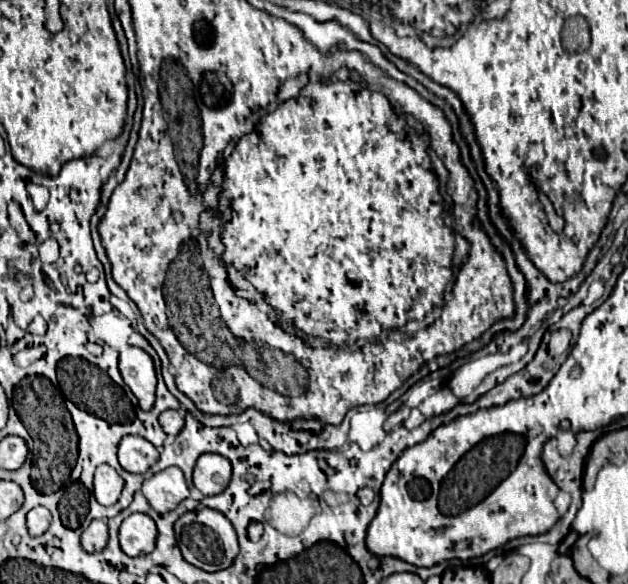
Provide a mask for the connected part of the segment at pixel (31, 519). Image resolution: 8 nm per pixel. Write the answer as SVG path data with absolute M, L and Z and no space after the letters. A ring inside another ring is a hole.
M35 507L35 509L31 509L31 511L27 513L29 535L39 535L39 533L43 533L43 531L49 527L49 519L51 519L51 515L49 515L49 511L47 511L45 507ZM31 525L33 525L33 529L31 529Z

